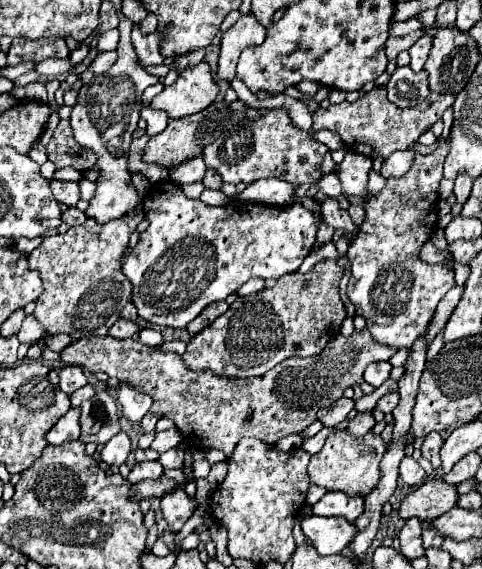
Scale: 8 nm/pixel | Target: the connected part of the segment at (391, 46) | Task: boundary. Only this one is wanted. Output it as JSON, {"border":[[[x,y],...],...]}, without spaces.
{"border":[[[416,30],[412,34],[406,34],[406,36],[400,36],[400,38],[394,38],[394,36],[388,38],[388,42],[386,42],[386,56],[388,56],[388,60],[396,60],[398,52],[408,50],[410,44],[414,44],[416,38],[422,38],[422,36],[424,36],[422,30]]]}

